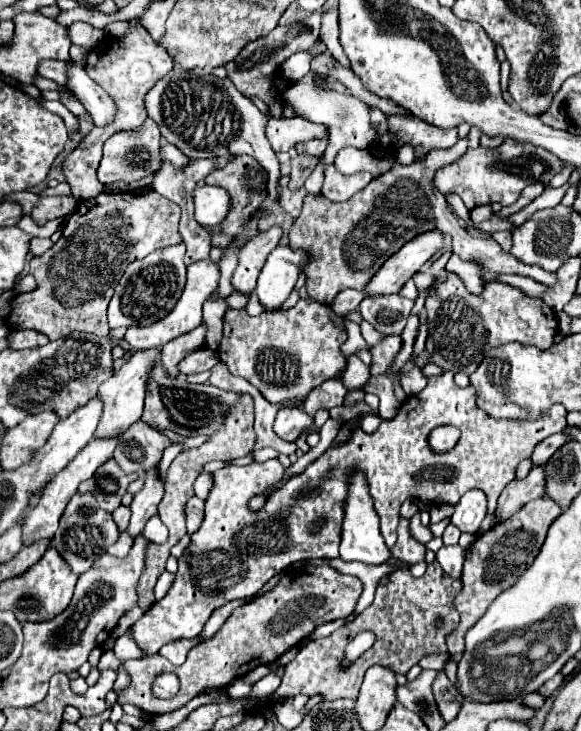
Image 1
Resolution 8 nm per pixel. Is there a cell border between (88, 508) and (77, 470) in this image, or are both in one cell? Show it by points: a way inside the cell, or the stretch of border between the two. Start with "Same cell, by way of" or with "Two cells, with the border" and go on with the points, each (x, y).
Two cells, with the border (49, 540), (57, 533), (60, 519), (66, 510), (68, 501), (78, 492)

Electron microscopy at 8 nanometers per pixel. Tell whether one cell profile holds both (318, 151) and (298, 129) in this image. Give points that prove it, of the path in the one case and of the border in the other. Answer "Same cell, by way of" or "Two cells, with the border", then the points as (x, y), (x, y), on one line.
Two cells, with the border (295, 147), (298, 143), (310, 141), (310, 139), (321, 139), (322, 137), (325, 137), (327, 134)

